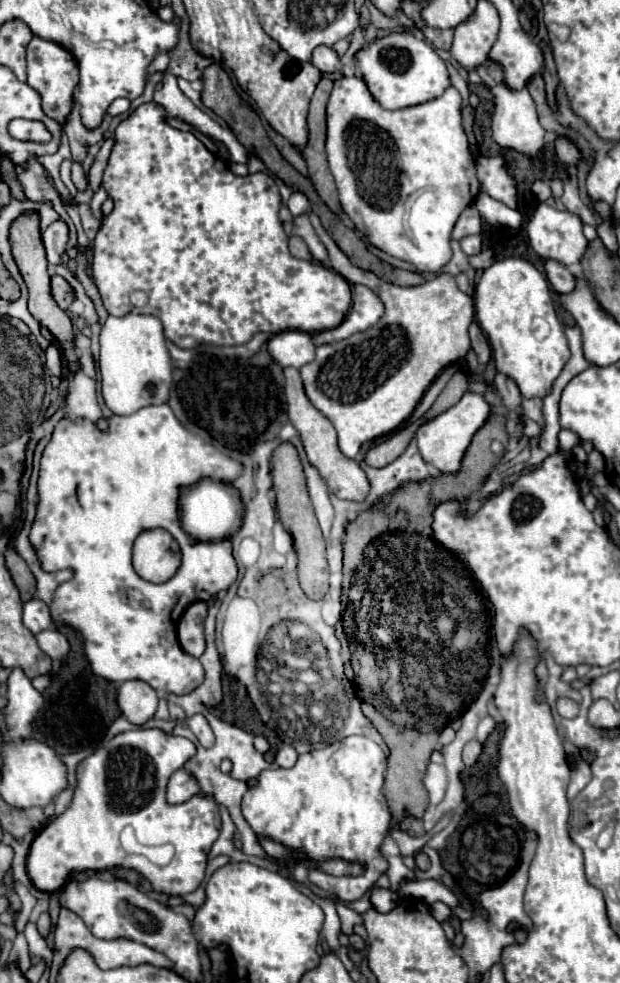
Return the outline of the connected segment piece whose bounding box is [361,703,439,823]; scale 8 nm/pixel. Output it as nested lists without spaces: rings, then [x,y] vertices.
[[[363,703],[363,713],[365,717],[373,723],[373,727],[383,735],[387,747],[391,749],[391,755],[389,755],[389,763],[387,763],[387,773],[385,773],[385,787],[383,787],[383,793],[385,793],[385,799],[387,799],[387,805],[391,809],[391,815],[393,815],[393,821],[399,823],[403,821],[405,817],[423,817],[427,805],[429,805],[429,795],[427,795],[427,789],[423,785],[423,775],[425,775],[425,769],[429,765],[429,757],[431,753],[435,751],[435,745],[437,745],[437,737],[439,735],[433,735],[433,733],[419,733],[415,729],[405,729],[405,727],[399,727],[391,721],[387,721],[373,705],[369,703]]]

